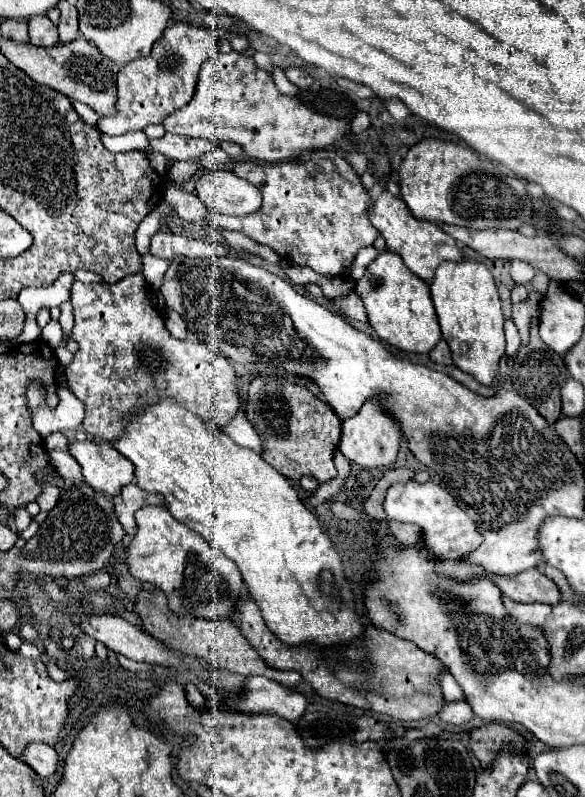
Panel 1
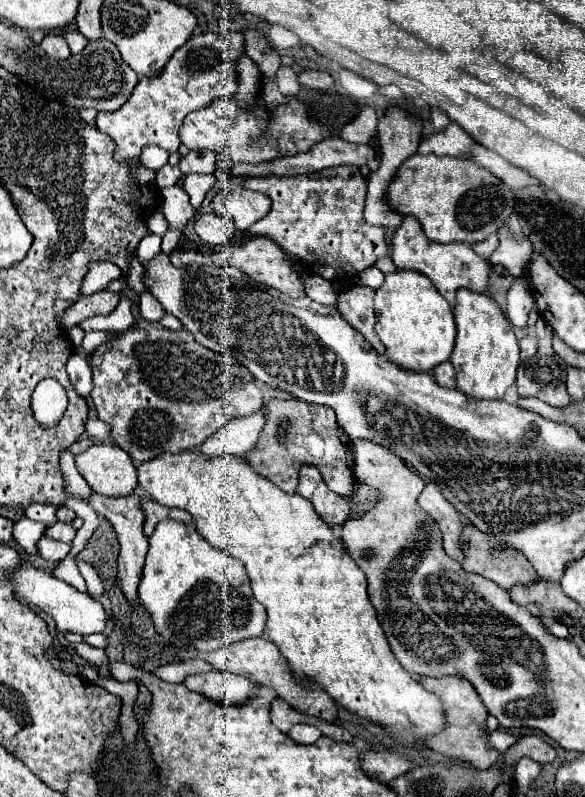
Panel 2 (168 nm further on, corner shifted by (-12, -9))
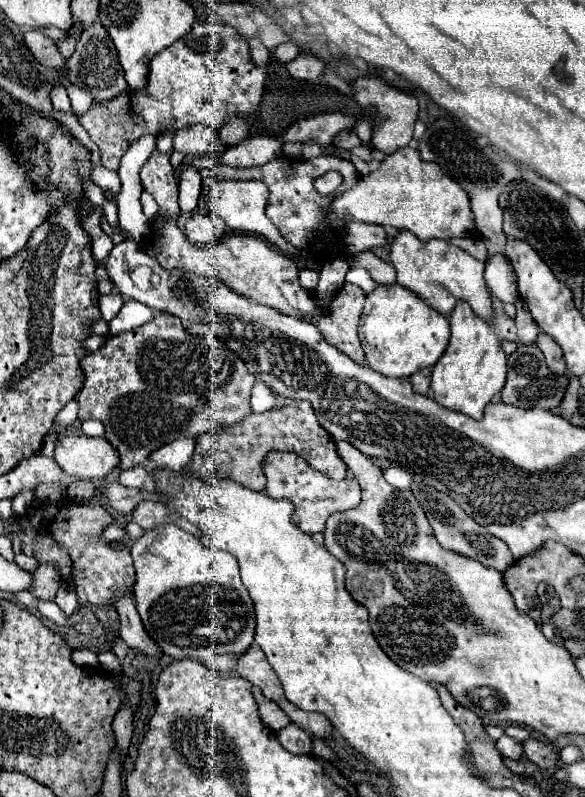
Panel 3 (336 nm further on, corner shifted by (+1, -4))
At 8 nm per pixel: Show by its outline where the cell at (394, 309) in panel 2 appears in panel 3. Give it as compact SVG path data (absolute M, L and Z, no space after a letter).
M378 285L368 297L358 327L366 363L386 377L410 377L424 367L432 367L448 347L450 325L444 315L428 307L406 287Z

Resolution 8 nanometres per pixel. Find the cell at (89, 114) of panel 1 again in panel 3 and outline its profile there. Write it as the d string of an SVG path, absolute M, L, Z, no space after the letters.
M62 85L52 87L52 91L50 91L50 99L52 99L54 109L68 111L68 113L72 111L72 107L70 107L70 99L68 99L68 95L66 95L66 87L62 87Z

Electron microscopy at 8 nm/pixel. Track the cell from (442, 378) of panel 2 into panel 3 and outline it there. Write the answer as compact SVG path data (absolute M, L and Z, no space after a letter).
M422 369L422 371L414 373L408 381L412 383L412 387L418 395L428 395L430 393L430 369Z

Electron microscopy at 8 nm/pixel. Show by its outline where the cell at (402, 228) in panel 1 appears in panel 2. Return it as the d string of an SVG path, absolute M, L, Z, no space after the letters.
M405 216L401 226L393 232L391 240L391 258L397 268L405 270L417 270L431 278L439 294L453 306L455 304L455 292L457 288L469 288L473 292L485 292L487 280L489 280L489 262L483 260L473 252L469 244L453 242L453 244L433 244L425 232L421 232L421 224L417 224L417 218Z

